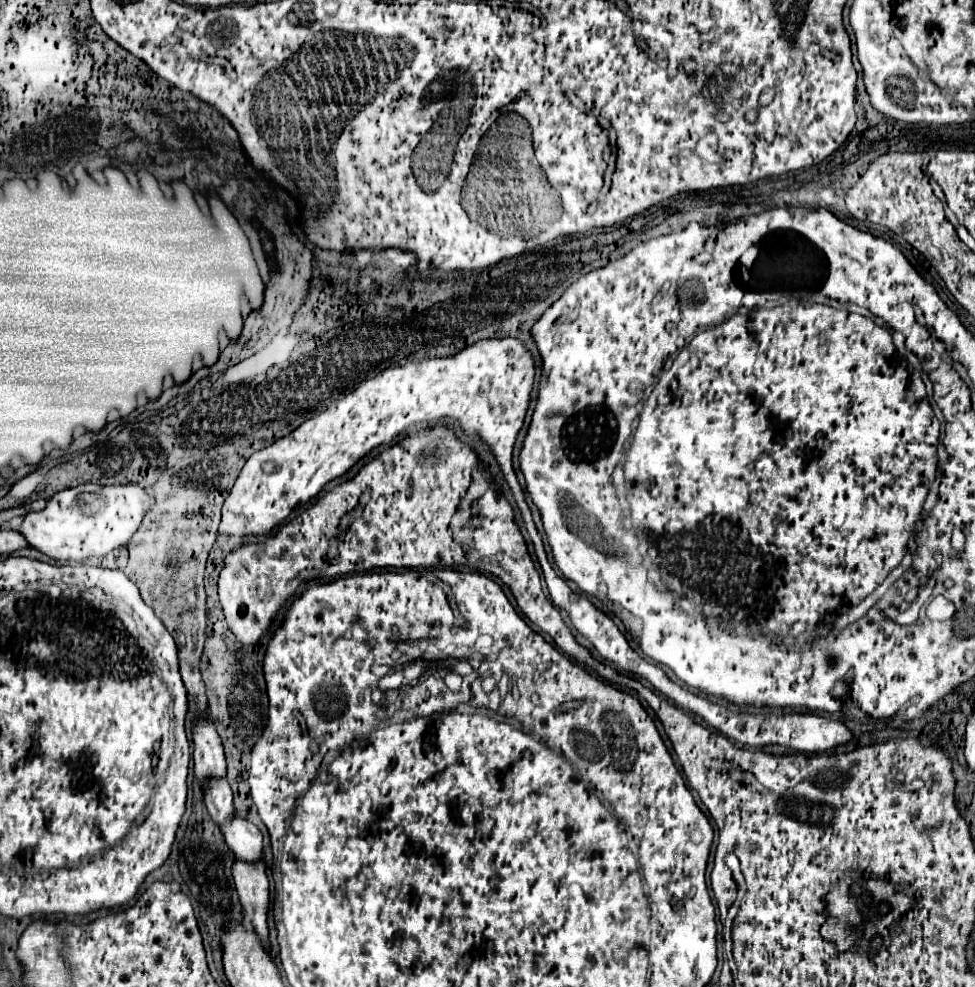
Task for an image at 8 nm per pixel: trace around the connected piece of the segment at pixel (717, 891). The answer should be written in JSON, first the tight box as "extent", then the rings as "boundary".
{"extent":[710,861,734,919],"boundary":[[[714,861],[714,869],[710,873],[710,883],[712,883],[712,893],[718,903],[722,919],[726,917],[726,909],[730,907],[734,899],[734,881],[730,875],[730,869],[726,867],[724,861]]]}

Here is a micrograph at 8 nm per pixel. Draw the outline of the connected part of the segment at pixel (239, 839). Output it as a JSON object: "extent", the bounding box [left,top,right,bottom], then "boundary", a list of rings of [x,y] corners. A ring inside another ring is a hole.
{"extent":[220,813,262,861],"boundary":[[[234,813],[232,819],[226,821],[220,829],[224,841],[238,859],[256,861],[262,857],[262,833],[258,831],[256,825]]]}

